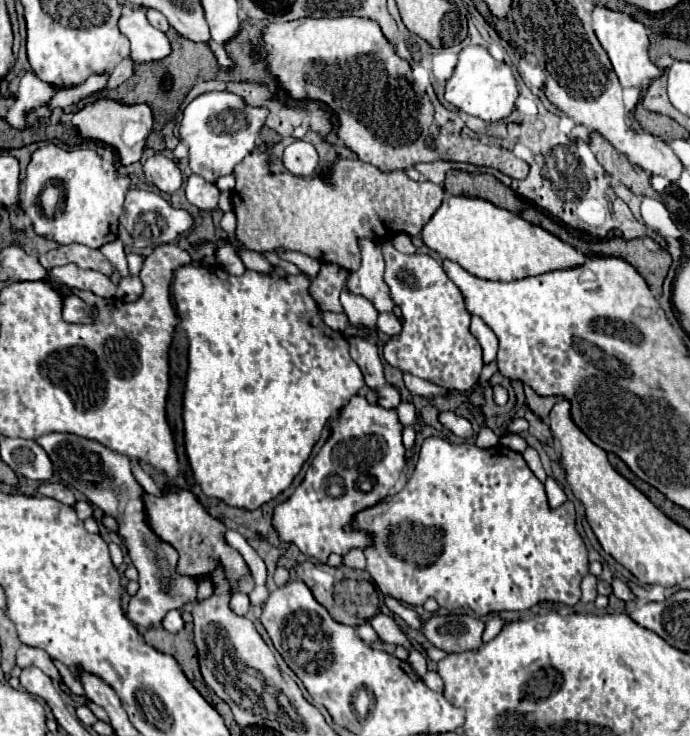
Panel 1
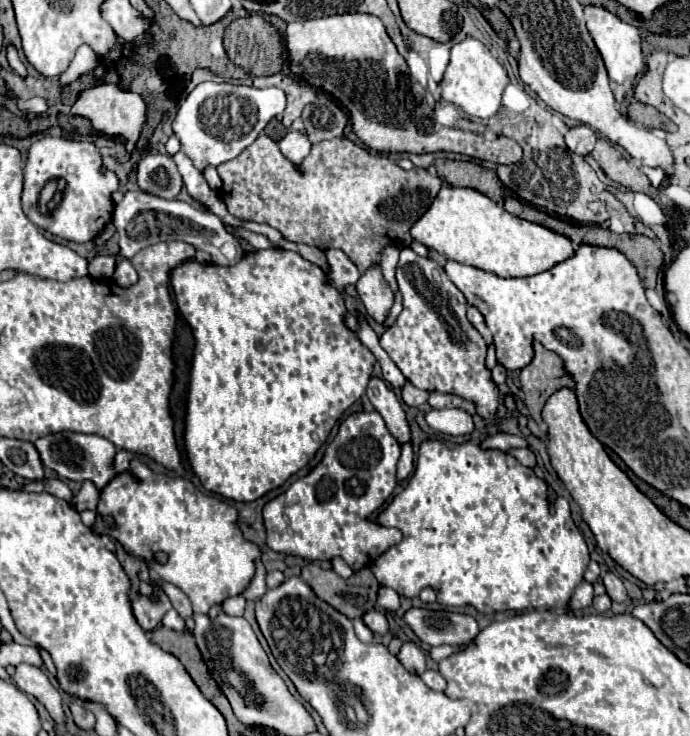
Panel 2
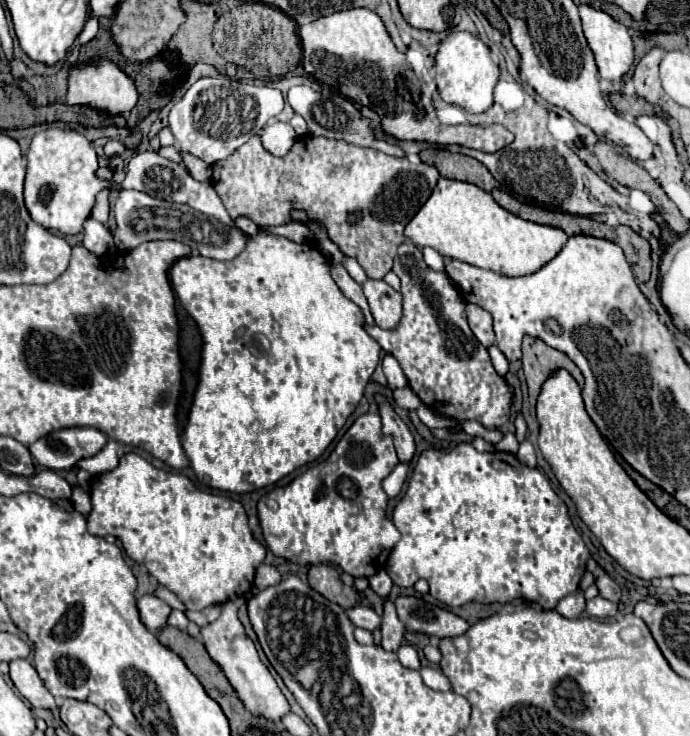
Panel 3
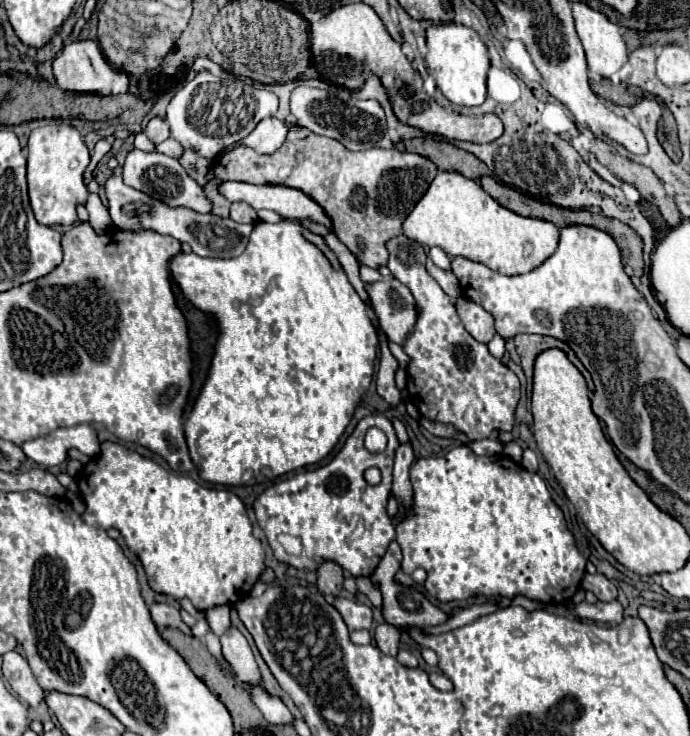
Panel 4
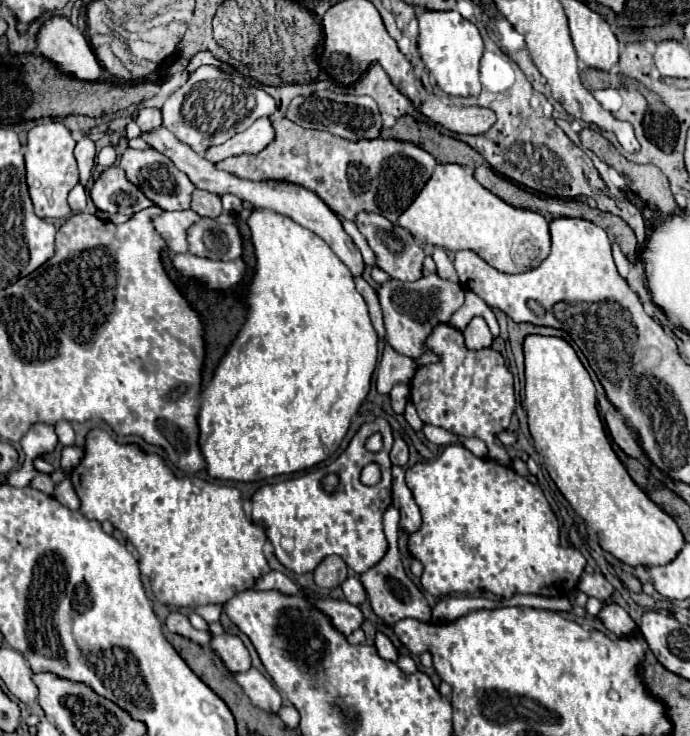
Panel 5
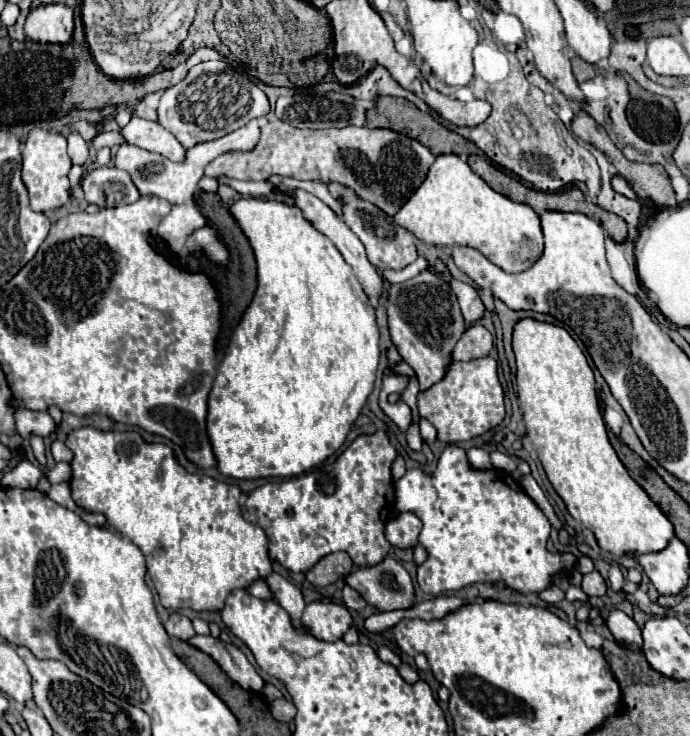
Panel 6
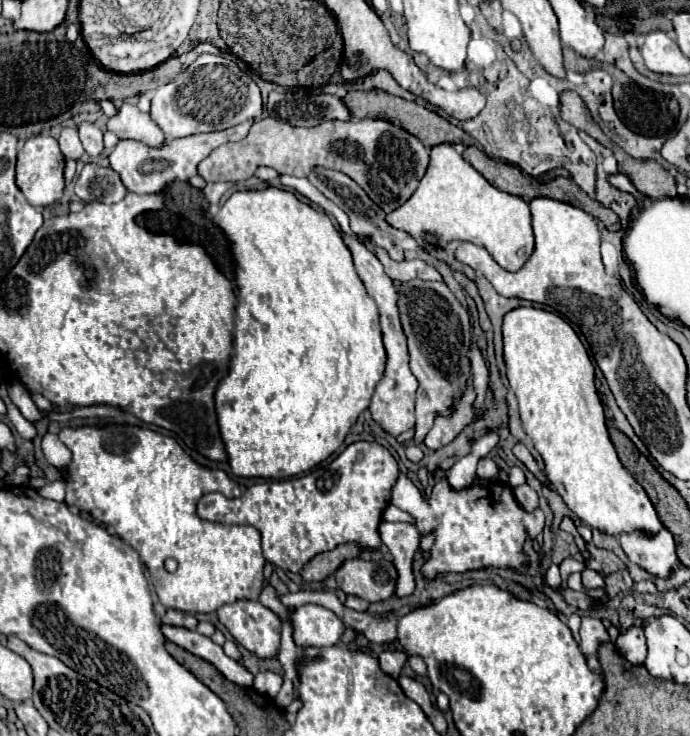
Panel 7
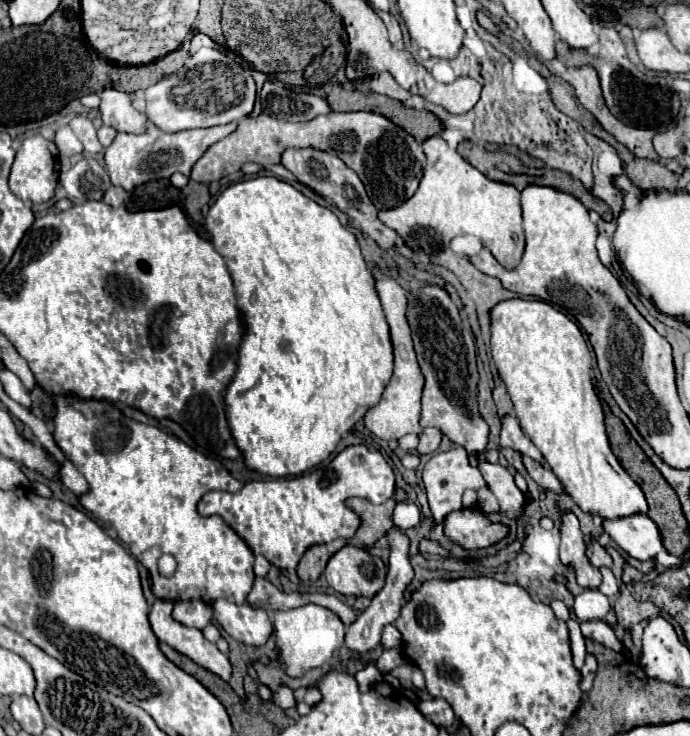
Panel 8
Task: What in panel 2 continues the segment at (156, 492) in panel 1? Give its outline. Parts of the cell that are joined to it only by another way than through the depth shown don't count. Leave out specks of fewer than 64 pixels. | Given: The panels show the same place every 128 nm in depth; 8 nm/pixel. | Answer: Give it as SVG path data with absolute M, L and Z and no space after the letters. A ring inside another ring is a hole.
M118 450L116 452L116 470L118 472L130 472L130 460L134 454L126 452L126 450Z

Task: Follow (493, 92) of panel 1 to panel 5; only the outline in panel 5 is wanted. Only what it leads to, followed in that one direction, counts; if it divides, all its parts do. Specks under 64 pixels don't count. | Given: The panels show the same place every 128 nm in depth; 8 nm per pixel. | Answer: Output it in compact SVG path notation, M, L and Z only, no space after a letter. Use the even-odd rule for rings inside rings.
M456 10L452 12L418 12L420 36L418 36L418 50L422 54L422 62L436 78L436 84L450 96L478 96L482 86L478 80L480 72L480 58L484 54L484 42L478 28L464 20Z

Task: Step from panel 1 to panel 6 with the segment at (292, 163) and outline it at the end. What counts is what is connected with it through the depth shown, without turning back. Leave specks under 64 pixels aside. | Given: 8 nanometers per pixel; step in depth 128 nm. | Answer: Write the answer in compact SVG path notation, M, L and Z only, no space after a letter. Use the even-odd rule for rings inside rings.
M250 120L244 128L238 128L236 132L230 132L228 136L224 136L220 140L204 142L204 144L198 144L198 146L190 148L188 158L186 158L184 164L176 164L176 162L172 162L172 160L168 160L168 158L164 158L160 154L148 152L144 148L132 146L132 144L122 144L118 148L114 164L116 164L116 168L126 170L130 174L132 182L136 184L136 188L140 190L142 196L158 196L158 198L168 200L170 204L184 204L184 202L192 200L194 192L198 190L198 182L204 176L206 164L210 164L214 158L218 158L218 156L226 154L226 152L232 152L232 150L248 152L258 144L258 138L260 138L258 120Z

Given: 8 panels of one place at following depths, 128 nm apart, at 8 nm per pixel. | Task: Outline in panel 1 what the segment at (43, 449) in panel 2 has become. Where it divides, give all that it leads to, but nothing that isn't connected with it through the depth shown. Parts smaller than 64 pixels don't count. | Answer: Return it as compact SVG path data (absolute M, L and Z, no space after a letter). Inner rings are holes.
M52 432L38 438L38 444L48 452L54 462L54 470L60 474L62 482L80 490L90 504L98 506L106 516L118 522L118 534L126 544L128 558L138 570L138 592L130 598L128 618L138 626L160 624L170 610L182 610L182 606L194 602L196 598L196 580L176 572L178 552L172 544L164 542L146 520L144 488L136 482L132 474L130 460L120 456L100 442L80 438L76 434Z

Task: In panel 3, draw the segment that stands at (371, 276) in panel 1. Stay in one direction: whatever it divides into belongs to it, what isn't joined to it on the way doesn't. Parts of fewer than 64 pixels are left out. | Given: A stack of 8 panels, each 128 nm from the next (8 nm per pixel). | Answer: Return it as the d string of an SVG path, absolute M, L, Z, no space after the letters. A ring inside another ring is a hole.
M366 280L362 288L376 326L384 330L396 328L402 316L402 296L392 290L384 280Z

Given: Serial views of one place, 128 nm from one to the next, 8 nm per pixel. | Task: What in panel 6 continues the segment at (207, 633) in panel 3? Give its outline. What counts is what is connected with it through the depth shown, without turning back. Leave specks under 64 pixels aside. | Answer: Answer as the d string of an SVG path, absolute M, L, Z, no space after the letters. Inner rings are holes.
M194 636L190 644L200 648L202 652L208 652L220 664L220 668L244 690L260 692L260 688L264 686L264 680L258 676L258 672L238 646L226 644L214 636Z

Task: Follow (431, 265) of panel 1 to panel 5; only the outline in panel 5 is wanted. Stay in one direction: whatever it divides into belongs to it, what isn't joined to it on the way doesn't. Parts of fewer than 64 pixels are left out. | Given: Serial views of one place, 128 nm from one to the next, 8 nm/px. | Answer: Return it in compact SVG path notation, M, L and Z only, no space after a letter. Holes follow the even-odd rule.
M362 212L356 218L356 226L358 230L366 236L370 248L376 252L378 258L378 266L388 272L392 278L402 280L402 282L416 282L422 278L422 262L424 262L424 250L416 244L414 236L400 228L398 224L388 222L384 216L376 216L376 214L366 214ZM438 324L438 326L432 330L432 334L426 338L426 350L428 350L428 352L434 352L434 354L438 356L438 362L424 366L424 370L416 370L416 374L414 374L412 382L410 382L410 400L414 402L414 406L416 406L416 410L418 410L420 420L422 420L424 424L440 426L440 428L444 428L444 430L448 430L448 432L452 432L452 434L458 434L458 436L466 436L466 438L472 438L472 436L474 436L474 438L482 438L482 440L488 444L488 450L490 450L490 452L488 452L488 456L490 456L492 460L498 460L500 464L508 464L508 466L512 466L508 452L506 452L502 446L494 444L496 434L498 434L498 432L502 432L502 430L506 430L506 428L510 426L510 418L512 418L514 408L516 408L516 398L514 398L514 376L512 376L512 372L506 368L502 354L500 354L500 352L496 352L494 348L468 350L468 348L466 348L466 344L464 344L464 336L462 336L462 332L460 332L458 328L454 328L454 326L450 326L450 324Z

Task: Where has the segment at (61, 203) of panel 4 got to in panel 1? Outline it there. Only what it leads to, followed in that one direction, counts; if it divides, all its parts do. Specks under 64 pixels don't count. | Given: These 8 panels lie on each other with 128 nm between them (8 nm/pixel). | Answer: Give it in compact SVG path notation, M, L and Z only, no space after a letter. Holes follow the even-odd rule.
M46 144L32 154L28 164L28 174L24 182L22 208L30 216L34 232L58 244L84 244L88 248L102 248L104 244L118 238L118 216L122 214L122 204L126 190L130 186L128 176L120 176L114 164L102 160L94 150L76 148L64 150L56 144ZM58 180L64 188L64 202L52 218L48 218L40 204L40 192L48 182Z

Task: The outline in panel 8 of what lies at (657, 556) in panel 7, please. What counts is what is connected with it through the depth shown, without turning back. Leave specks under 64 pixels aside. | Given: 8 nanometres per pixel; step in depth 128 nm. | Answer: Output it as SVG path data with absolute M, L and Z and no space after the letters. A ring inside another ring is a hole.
M636 514L620 520L604 520L604 530L610 538L636 560L654 560L664 550L658 526L646 516Z

